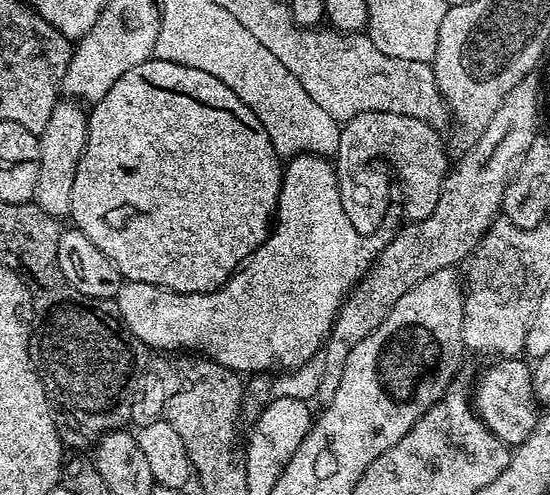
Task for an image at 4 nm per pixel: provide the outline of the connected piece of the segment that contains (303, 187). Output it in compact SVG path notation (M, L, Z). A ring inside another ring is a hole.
M299 153L291 158L283 166L280 179L280 194L274 214L274 224L269 232L268 238L256 248L247 259L242 262L239 269L232 274L230 280L209 293L179 293L158 287L154 283L134 283L133 281L124 281L120 290L116 292L115 302L116 310L120 312L120 319L149 350L156 349L192 349L193 354L201 357L209 357L214 363L218 363L227 369L233 369L235 373L241 375L264 375L269 371L267 369L296 369L299 365L304 365L312 356L321 352L322 346L328 340L328 332L332 330L332 324L336 322L336 316L340 313L340 306L344 304L344 298L352 292L357 281L368 271L368 266L372 264L377 252L376 237L372 235L365 236L359 233L350 223L346 211L342 207L340 198L340 181L338 180L337 170L333 162L326 157L318 157L315 153Z

